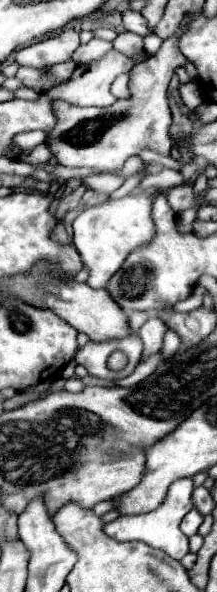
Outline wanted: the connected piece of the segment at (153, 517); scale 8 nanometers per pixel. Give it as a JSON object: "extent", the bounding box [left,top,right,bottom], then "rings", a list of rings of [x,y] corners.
{"extent":[104,479,194,561],"rings":[[[178,479],[176,483],[170,485],[168,495],[166,495],[166,501],[164,501],[158,509],[154,509],[154,511],[150,511],[150,513],[146,513],[146,515],[118,517],[116,521],[108,523],[108,525],[104,527],[104,531],[106,531],[110,537],[118,539],[118,541],[144,541],[144,543],[148,543],[150,547],[162,549],[162,551],[168,553],[172,559],[180,561],[180,559],[188,553],[188,537],[180,531],[180,521],[182,521],[184,515],[194,507],[194,505],[192,505],[192,499],[190,499],[190,497],[192,497],[192,489],[194,489],[192,479]]]}

